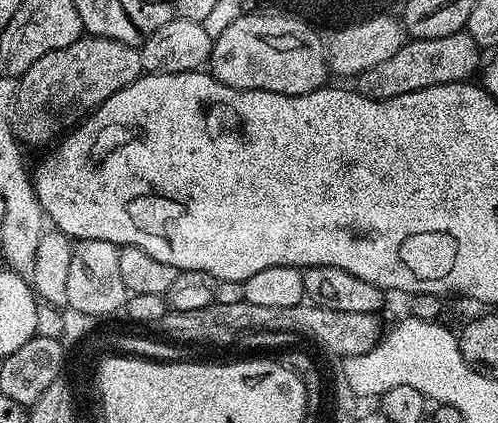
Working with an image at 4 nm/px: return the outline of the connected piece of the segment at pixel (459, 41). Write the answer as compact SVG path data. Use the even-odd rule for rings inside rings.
M465 31L445 35L443 38L410 39L400 47L400 51L396 51L396 55L358 74L356 89L365 97L383 101L392 99L396 95L408 95L412 91L420 91L424 87L432 87L440 83L468 81L475 76L474 72L475 74L479 72L478 54L480 54L480 48Z

